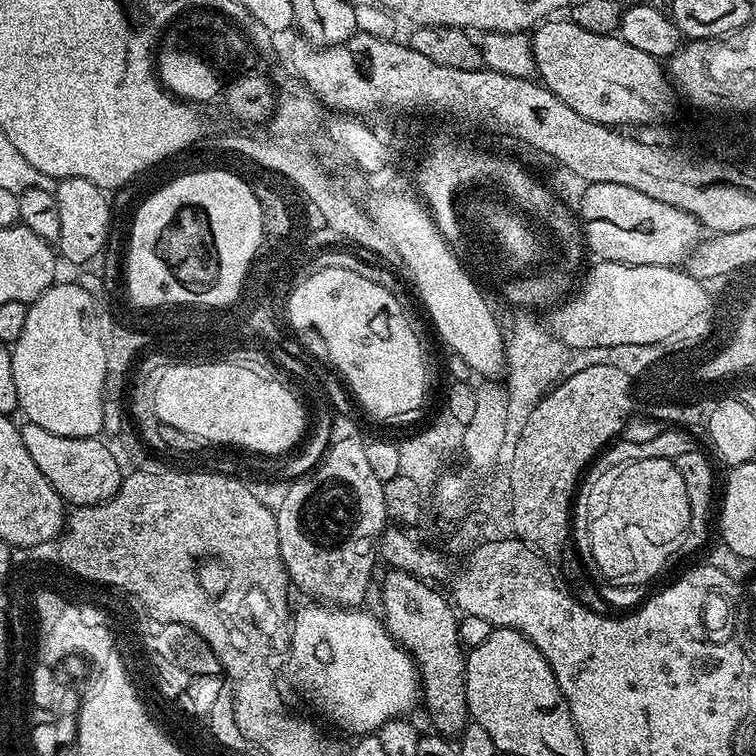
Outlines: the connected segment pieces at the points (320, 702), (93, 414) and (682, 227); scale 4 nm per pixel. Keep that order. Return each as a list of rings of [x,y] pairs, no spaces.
[[[308,602],[305,608],[295,609],[290,625],[290,647],[286,657],[288,676],[286,672],[286,680],[289,680],[322,715],[329,716],[338,727],[345,728],[348,732],[356,732],[355,734],[376,734],[379,733],[380,728],[387,720],[407,717],[409,715],[408,711],[410,711],[415,704],[418,704],[418,697],[421,695],[420,677],[416,671],[416,663],[412,660],[412,653],[405,650],[405,648],[388,633],[388,629],[384,626],[383,619],[381,619],[377,613],[375,616],[372,612],[360,611],[364,610],[338,608],[329,606],[323,602]]]
[[[57,282],[52,287],[47,288],[37,300],[32,301],[28,305],[28,313],[26,314],[26,326],[22,326],[22,334],[16,339],[15,344],[11,345],[12,369],[14,370],[14,390],[18,390],[18,408],[22,413],[25,412],[27,419],[33,424],[42,426],[42,430],[50,430],[50,434],[58,434],[59,436],[69,436],[70,438],[93,438],[99,437],[103,430],[103,410],[102,410],[102,394],[105,392],[106,378],[106,354],[101,352],[100,336],[97,335],[97,326],[94,318],[98,315],[98,308],[95,304],[94,296],[82,289],[75,282],[63,284]]]
[[[614,182],[589,184],[578,205],[583,221],[587,251],[600,260],[619,264],[666,264],[680,266],[695,251],[702,239],[702,225],[678,206],[658,202],[642,190]]]

